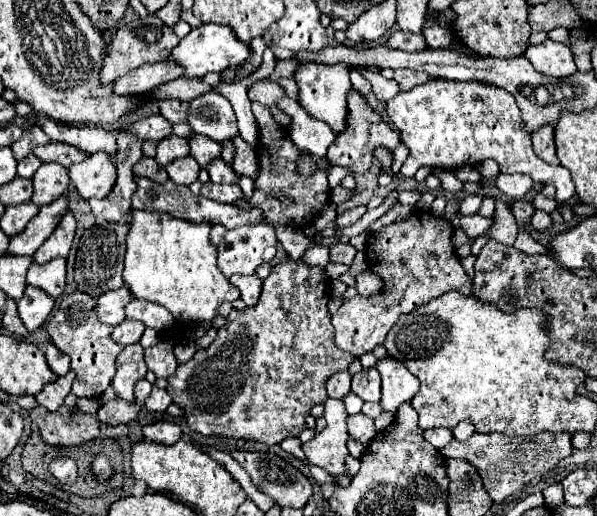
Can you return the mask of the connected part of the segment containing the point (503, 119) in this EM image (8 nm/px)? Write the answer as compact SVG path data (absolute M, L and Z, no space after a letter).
M431 79L425 85L417 85L411 91L395 95L387 101L387 113L395 129L401 133L401 143L409 149L409 157L405 159L401 173L409 179L415 177L419 167L445 169L455 171L465 165L475 165L483 159L495 159L499 163L501 173L523 173L529 175L533 182L550 183L557 189L557 203L567 203L575 195L575 185L571 181L571 173L565 167L551 167L542 159L537 159L531 147L531 135L521 129L521 111L511 93L499 87L485 87L475 81L449 81L449 79Z

